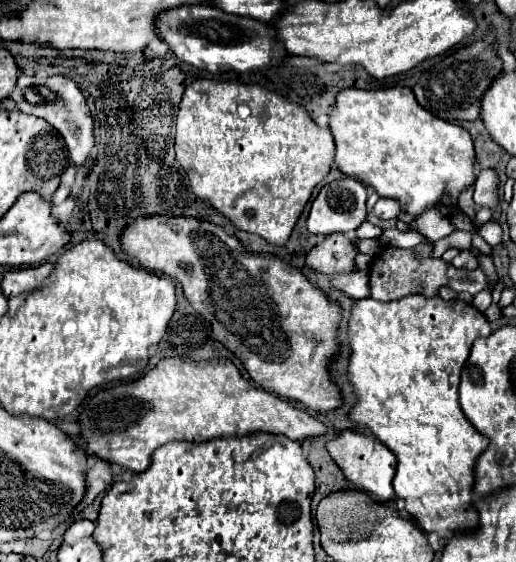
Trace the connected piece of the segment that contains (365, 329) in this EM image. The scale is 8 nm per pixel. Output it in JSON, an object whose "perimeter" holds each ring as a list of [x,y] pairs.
{"perimeter":[[[406,295],[398,301],[374,301],[374,299],[366,297],[366,299],[358,299],[352,305],[352,311],[350,311],[350,321],[348,321],[348,347],[350,347],[348,379],[350,379],[350,385],[354,389],[354,407],[348,411],[348,419],[356,425],[364,425],[366,429],[370,429],[370,433],[396,455],[396,459],[398,459],[398,469],[396,469],[396,477],[394,477],[396,497],[404,499],[404,509],[412,517],[416,517],[416,523],[418,523],[420,529],[424,529],[426,533],[434,531],[444,539],[452,537],[456,531],[476,527],[476,521],[478,521],[476,511],[472,507],[472,493],[470,491],[472,491],[472,483],[474,483],[476,457],[486,449],[488,439],[480,431],[476,431],[474,425],[462,413],[462,409],[458,405],[458,383],[460,383],[462,365],[470,355],[470,347],[472,347],[474,339],[476,337],[488,337],[488,335],[490,335],[490,325],[486,321],[486,317],[474,305],[468,305],[468,303],[458,301],[458,299],[444,301],[442,297],[430,297],[428,299],[424,295]]]}

